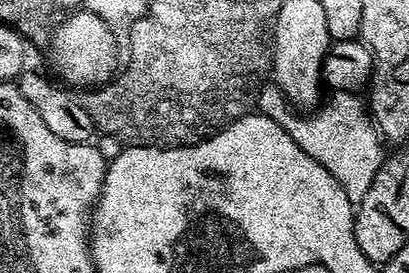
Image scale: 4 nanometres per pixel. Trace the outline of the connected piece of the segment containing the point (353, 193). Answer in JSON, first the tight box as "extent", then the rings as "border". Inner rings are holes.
{"extent":[257,85,385,205],"border":[[[264,85],[257,96],[257,111],[280,123],[289,137],[293,137],[293,141],[297,141],[297,145],[301,145],[301,149],[313,157],[313,161],[322,165],[341,184],[345,197],[349,197],[352,205],[357,205],[365,197],[369,185],[373,185],[377,169],[381,169],[385,158],[384,144],[375,120],[371,118],[368,104],[364,100],[362,103],[358,94],[336,91],[330,97],[332,99],[328,103],[326,100],[310,113],[296,113],[278,87]]]}

